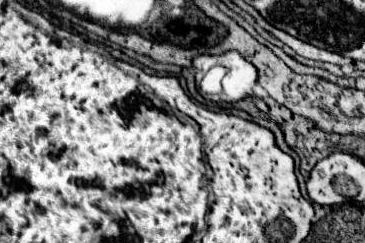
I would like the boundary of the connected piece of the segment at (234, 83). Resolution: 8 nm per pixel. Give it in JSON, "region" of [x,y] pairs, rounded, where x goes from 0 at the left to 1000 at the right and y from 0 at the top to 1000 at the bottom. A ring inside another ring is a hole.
{"region":[[[625,210],[614,226],[548,226],[532,243],[532,284],[537,284],[537,350],[548,366],[548,342],[559,325],[559,309],[586,276],[586,267],[608,267],[625,284],[625,309],[608,325],[608,383],[603,391],[564,391],[553,383],[564,407],[581,407],[581,416],[603,416],[603,424],[652,424],[674,399],[696,399],[696,358],[707,342],[707,300],[701,300],[701,276],[690,259],[679,259],[658,218],[647,210]]]}

